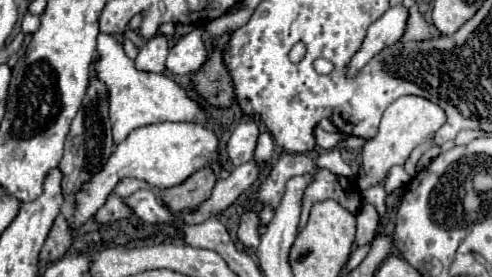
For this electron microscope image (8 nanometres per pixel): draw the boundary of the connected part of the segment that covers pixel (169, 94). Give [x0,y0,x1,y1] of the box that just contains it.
[98,34,210,142]

